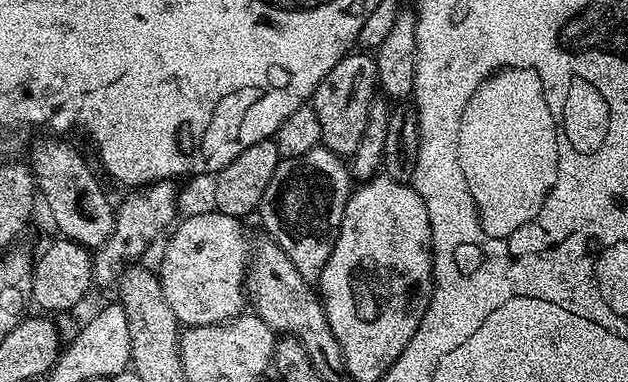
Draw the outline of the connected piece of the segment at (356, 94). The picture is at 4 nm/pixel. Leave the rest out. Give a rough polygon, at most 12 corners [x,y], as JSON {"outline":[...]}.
{"outline":[[345,55],[311,100],[321,146],[359,149],[376,58]]}

